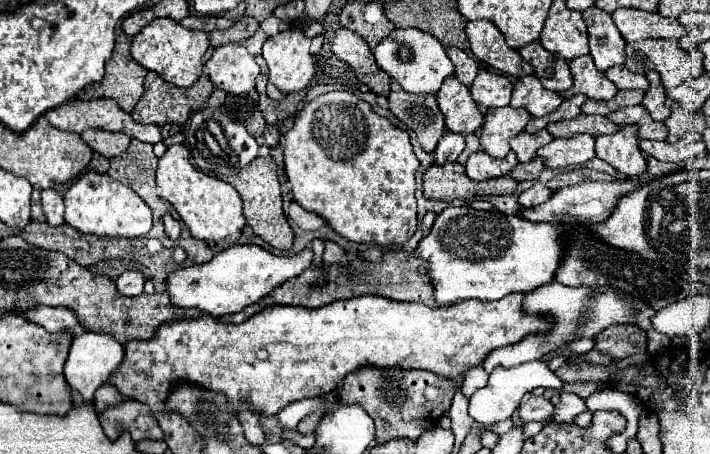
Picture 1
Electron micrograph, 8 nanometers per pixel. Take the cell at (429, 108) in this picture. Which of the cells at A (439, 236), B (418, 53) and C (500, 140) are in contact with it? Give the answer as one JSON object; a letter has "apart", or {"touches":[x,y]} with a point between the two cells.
{"A":"apart","B":{"touches":[408,91]},"C":"apart"}

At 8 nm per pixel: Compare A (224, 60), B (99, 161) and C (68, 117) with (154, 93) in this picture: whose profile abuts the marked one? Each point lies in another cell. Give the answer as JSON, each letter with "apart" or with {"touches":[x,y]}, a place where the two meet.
{"A":{"touches":[210,79]},"B":"apart","C":{"touches":[142,123]}}

